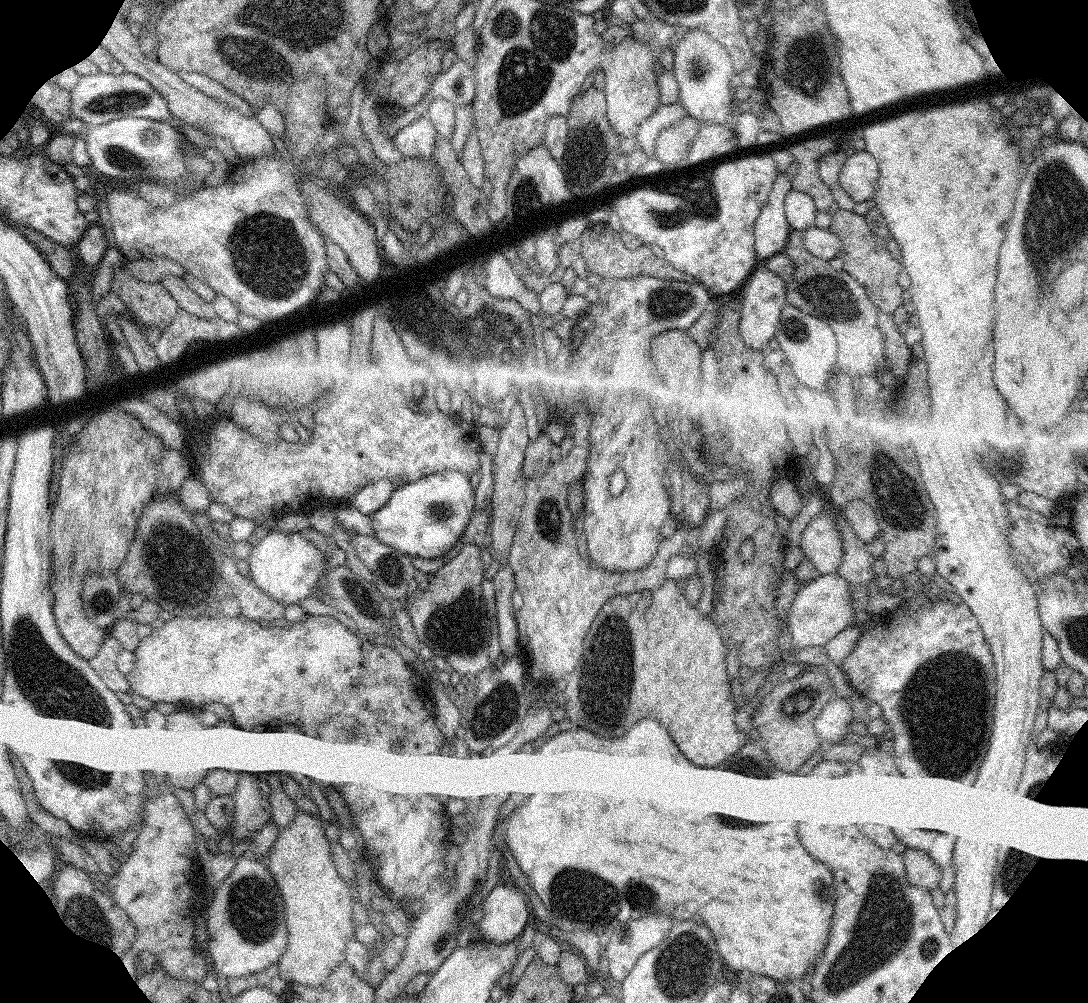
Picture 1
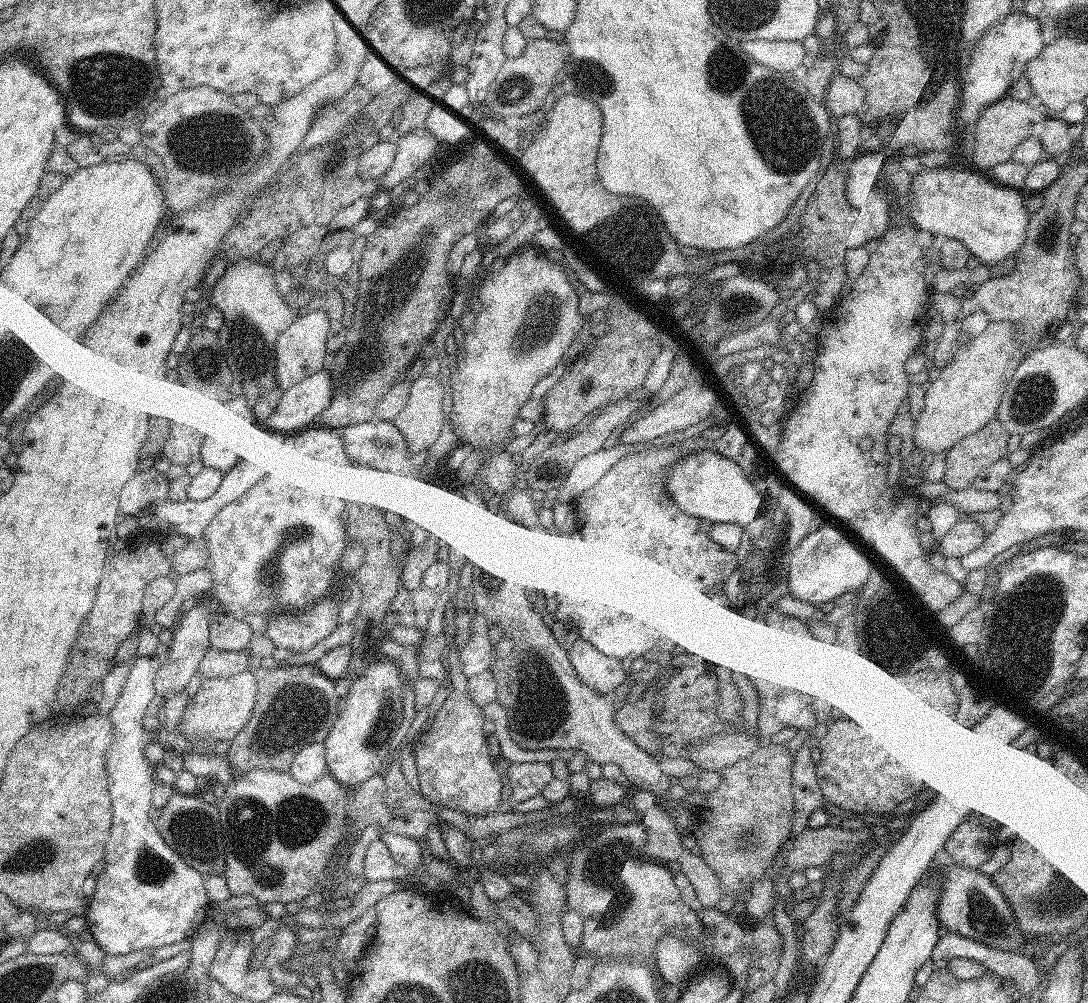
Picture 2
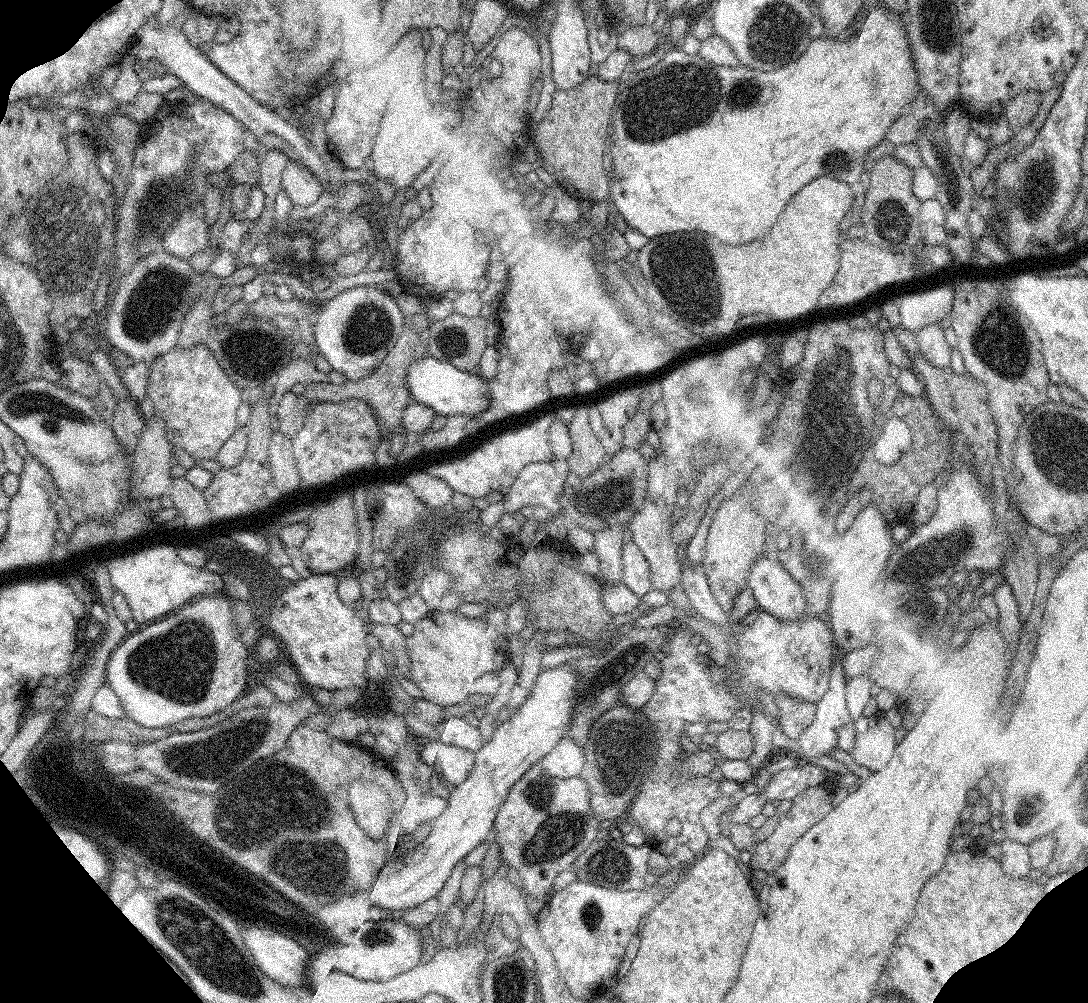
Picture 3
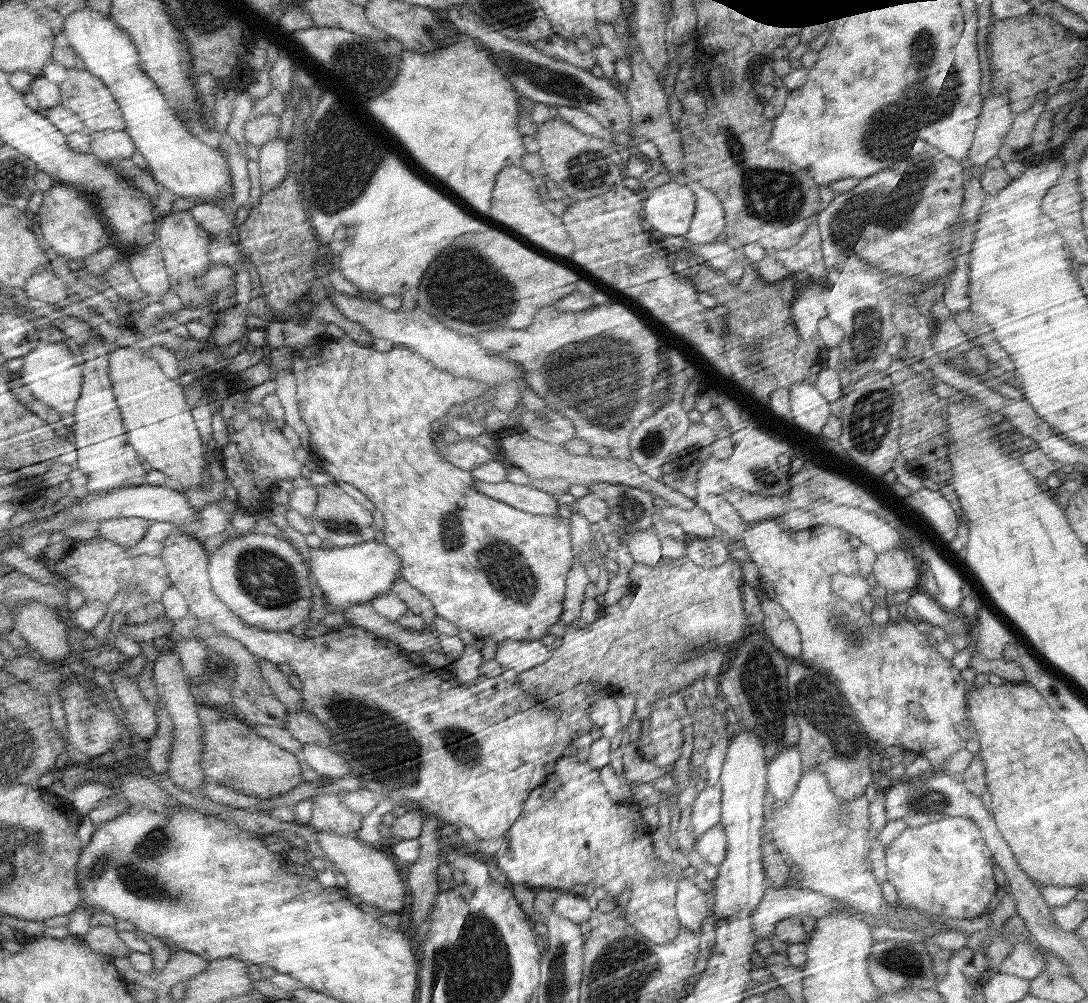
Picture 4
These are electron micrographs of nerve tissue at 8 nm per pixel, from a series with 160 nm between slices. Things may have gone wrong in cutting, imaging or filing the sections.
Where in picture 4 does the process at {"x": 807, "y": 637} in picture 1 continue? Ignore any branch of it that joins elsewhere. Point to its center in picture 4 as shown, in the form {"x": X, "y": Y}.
{"x": 670, "y": 209}

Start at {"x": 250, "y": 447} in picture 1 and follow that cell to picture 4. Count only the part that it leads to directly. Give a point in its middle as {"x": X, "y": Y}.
{"x": 491, "y": 567}

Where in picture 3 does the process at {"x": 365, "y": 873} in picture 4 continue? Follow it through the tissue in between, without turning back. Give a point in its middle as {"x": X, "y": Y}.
{"x": 189, "y": 501}

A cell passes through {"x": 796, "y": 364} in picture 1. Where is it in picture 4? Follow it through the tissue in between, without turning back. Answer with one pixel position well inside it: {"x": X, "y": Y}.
{"x": 811, "y": 412}

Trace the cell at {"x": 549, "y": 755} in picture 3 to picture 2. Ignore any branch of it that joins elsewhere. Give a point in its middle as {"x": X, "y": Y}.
{"x": 311, "y": 762}

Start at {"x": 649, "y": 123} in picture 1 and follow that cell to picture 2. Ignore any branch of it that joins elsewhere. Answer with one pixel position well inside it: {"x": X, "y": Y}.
{"x": 225, "y": 664}

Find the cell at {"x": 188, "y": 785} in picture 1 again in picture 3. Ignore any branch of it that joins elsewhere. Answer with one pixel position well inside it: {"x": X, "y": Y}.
{"x": 302, "y": 186}

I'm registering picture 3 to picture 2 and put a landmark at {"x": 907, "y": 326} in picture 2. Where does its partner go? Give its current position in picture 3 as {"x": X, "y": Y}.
{"x": 478, "y": 91}

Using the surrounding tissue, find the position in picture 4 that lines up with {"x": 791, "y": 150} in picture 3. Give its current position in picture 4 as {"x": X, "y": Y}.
{"x": 455, "y": 144}

